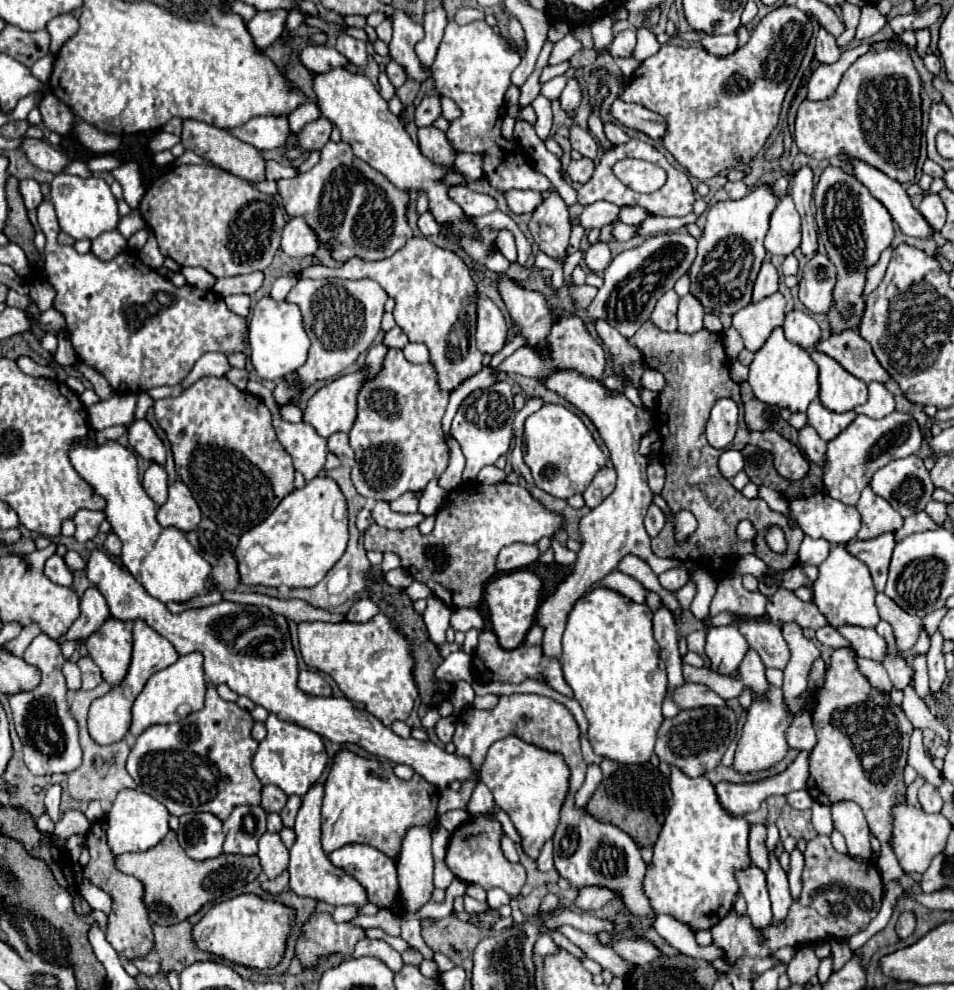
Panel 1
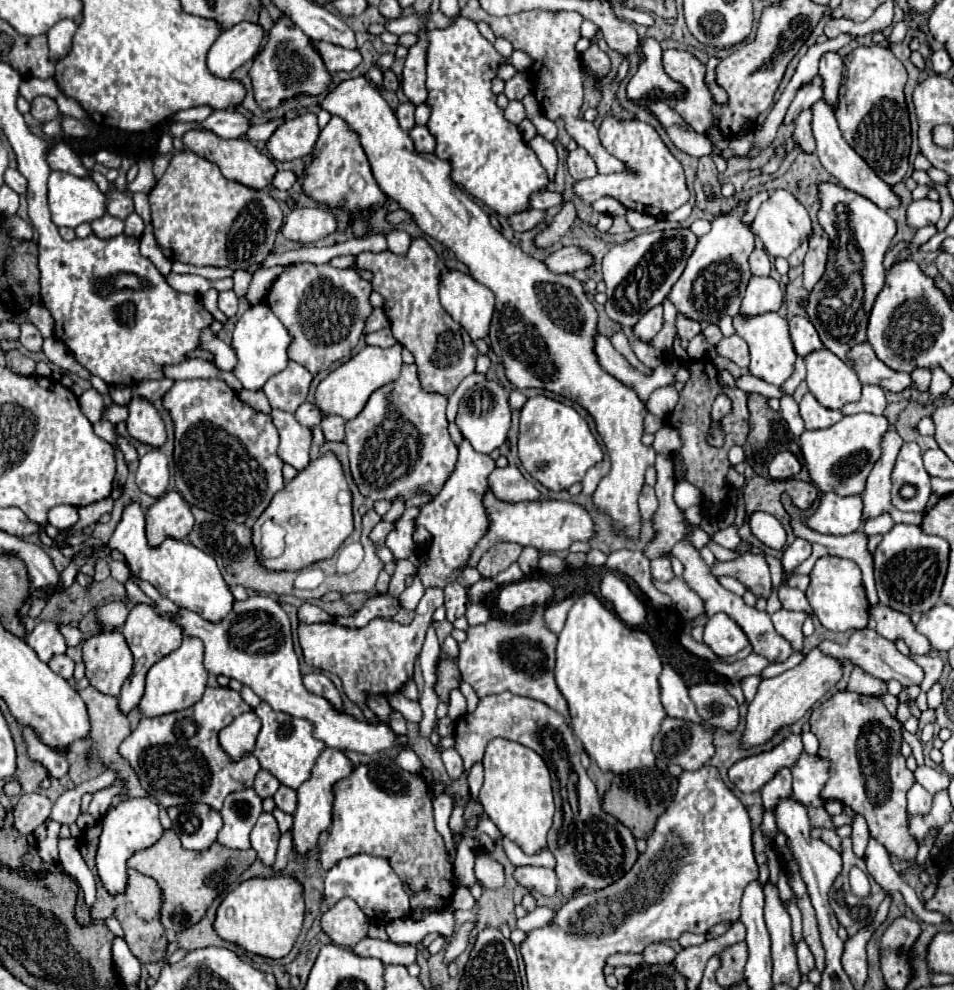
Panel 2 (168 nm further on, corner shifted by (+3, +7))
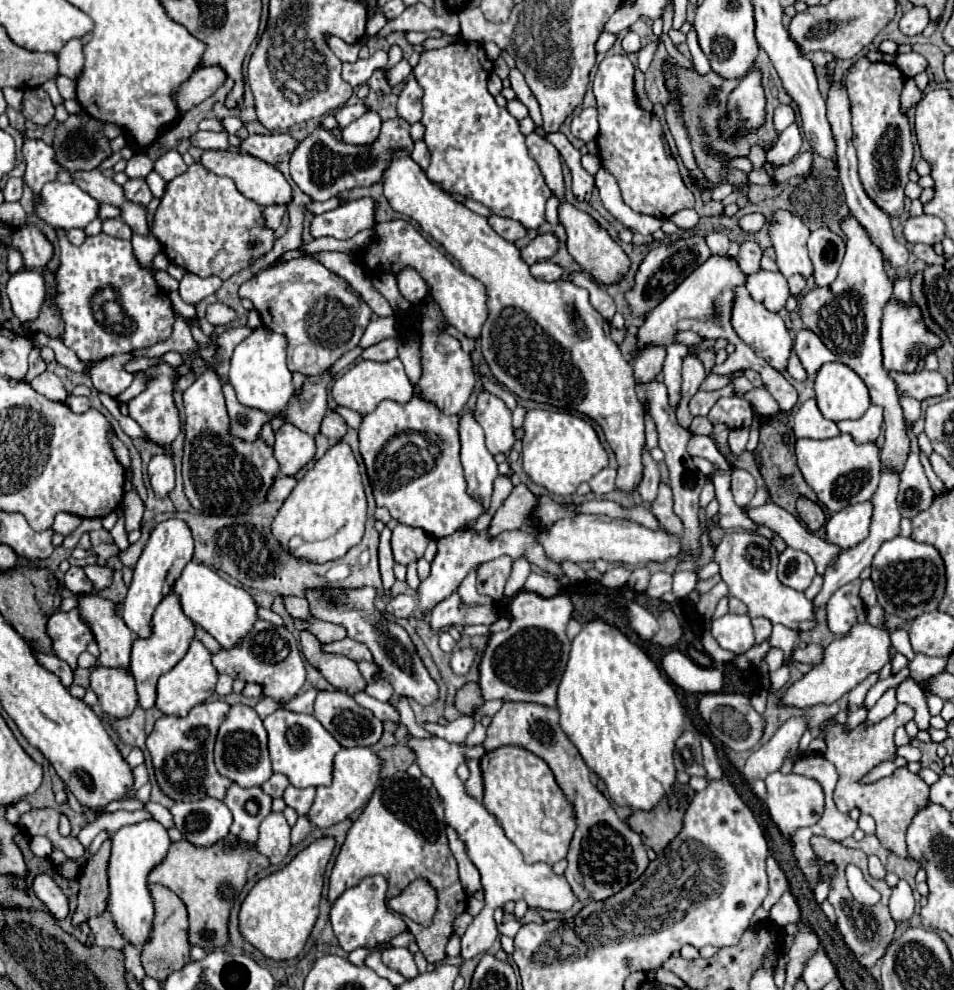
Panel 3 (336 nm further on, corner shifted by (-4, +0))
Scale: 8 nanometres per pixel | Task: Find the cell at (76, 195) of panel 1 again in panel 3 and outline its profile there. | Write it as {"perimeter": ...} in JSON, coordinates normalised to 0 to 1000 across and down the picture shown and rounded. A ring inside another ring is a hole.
{"perimeter":[[[52,183],[36,197],[36,217],[57,231],[88,231],[103,219],[105,205],[80,185]]]}

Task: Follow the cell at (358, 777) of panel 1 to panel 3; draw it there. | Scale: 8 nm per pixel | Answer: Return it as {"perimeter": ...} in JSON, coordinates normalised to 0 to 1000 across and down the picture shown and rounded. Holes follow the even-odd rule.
{"perimeter":[[[415,781],[400,787],[382,815],[382,821],[365,839],[346,884],[346,912],[388,884],[400,884],[407,888],[407,906],[415,906],[434,888],[449,888],[457,896],[459,920],[453,934],[442,936],[434,930],[426,930],[426,936],[434,944],[434,951],[449,973],[465,971],[468,953],[476,942],[476,928],[488,920],[491,904],[480,888],[478,868],[470,858],[465,819],[461,817],[461,811],[440,793],[440,789],[428,785],[428,781]]]}

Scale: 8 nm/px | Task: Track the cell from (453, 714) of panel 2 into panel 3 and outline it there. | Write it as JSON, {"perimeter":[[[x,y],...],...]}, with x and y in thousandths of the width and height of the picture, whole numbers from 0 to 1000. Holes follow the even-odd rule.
{"perimeter":[[[522,706],[522,708],[509,708],[503,716],[499,716],[499,720],[497,720],[497,726],[499,728],[503,728],[507,722],[518,722],[518,720],[522,720],[524,718],[524,714],[528,712],[528,708],[526,706]]]}

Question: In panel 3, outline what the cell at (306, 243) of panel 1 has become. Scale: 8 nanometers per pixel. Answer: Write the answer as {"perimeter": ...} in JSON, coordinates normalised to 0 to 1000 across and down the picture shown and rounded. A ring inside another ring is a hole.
{"perimeter":[[[379,199],[373,203],[365,203],[350,213],[331,217],[327,223],[327,239],[350,239],[350,241],[367,241],[375,233],[392,229],[394,203],[390,199]]]}

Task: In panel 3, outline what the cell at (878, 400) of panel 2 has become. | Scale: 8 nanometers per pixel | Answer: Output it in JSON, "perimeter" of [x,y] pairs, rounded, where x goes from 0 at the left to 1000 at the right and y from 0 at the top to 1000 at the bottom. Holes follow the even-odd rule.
{"perimeter":[[[912,409],[912,413],[906,417],[906,421],[897,425],[881,425],[878,433],[881,437],[889,437],[897,447],[912,447],[918,445],[925,431],[925,413],[918,409]]]}

